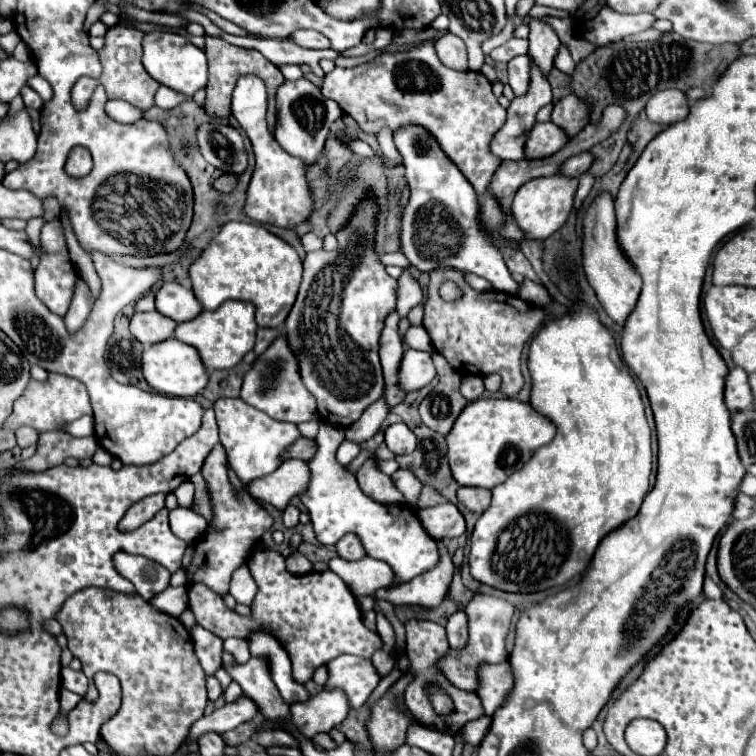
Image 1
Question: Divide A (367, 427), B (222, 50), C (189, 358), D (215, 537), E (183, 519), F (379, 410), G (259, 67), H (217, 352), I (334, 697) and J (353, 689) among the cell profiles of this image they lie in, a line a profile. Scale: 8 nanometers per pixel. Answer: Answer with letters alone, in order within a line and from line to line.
A F
B G
C
D
E
H
I
J

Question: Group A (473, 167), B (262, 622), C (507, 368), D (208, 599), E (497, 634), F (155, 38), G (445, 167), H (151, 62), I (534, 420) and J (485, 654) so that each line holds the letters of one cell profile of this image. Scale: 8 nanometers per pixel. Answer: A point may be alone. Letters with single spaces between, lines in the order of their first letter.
A
B D
C
E J
F H
G
I

